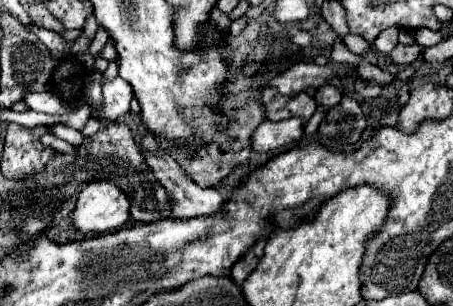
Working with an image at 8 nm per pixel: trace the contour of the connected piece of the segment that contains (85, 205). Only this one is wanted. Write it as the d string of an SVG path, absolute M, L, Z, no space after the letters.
M110 181L84 185L70 215L70 225L80 233L116 231L128 221L128 199Z

